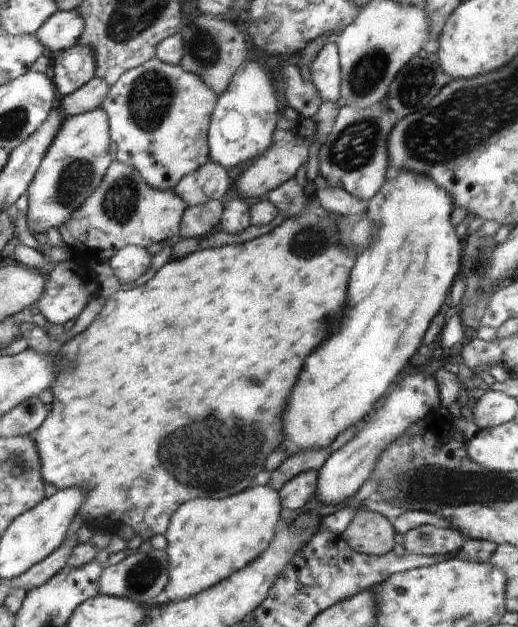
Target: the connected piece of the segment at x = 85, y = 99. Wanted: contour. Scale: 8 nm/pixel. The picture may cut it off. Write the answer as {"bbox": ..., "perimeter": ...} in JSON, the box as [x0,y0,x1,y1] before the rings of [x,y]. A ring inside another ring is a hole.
{"bbox":[59,77,110,118],"perimeter":[[[94,77],[72,94],[61,97],[59,110],[64,118],[100,108],[110,85],[104,79]]]}

